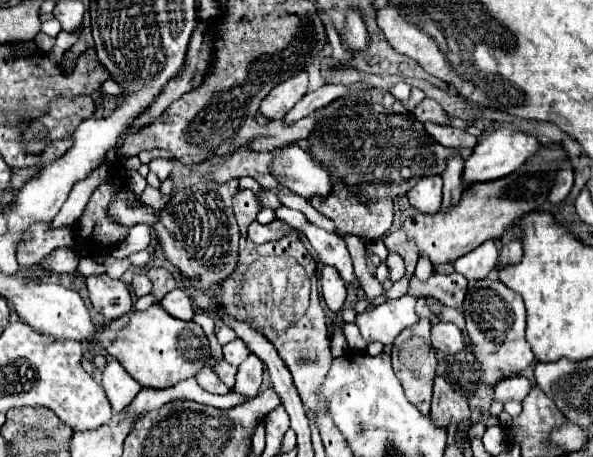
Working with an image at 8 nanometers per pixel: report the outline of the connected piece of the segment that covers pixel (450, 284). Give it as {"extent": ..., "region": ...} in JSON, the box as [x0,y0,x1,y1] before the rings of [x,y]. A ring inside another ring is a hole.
{"extent":[410,274,468,308],"region":[[[432,274],[426,282],[414,278],[410,282],[410,292],[414,296],[420,296],[420,290],[426,290],[428,296],[440,300],[446,306],[454,306],[460,308],[462,300],[466,296],[466,288],[468,288],[468,280],[462,278],[460,274]]]}

